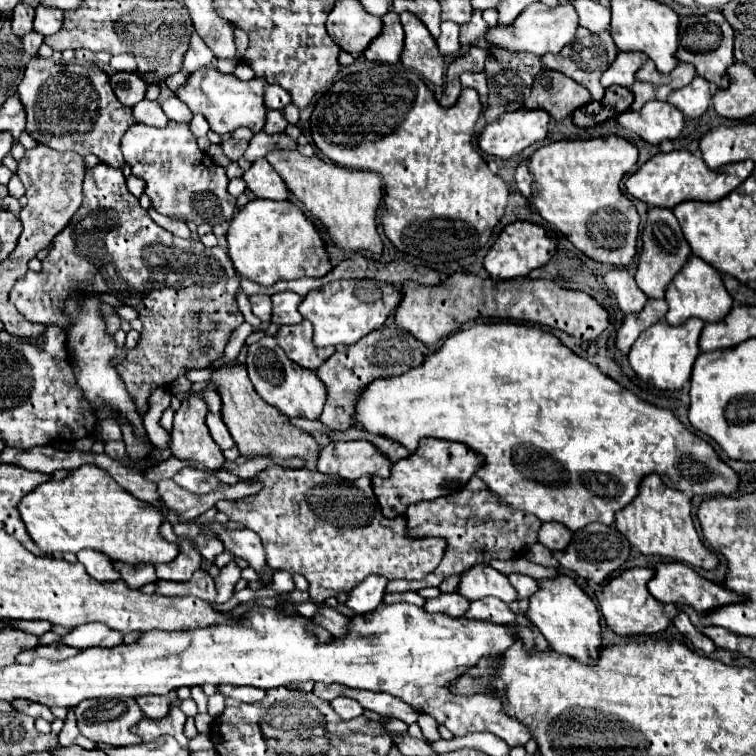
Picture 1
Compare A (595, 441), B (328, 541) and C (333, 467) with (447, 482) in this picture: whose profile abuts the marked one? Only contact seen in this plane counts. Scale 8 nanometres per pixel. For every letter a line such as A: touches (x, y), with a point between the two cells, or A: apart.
A: touches (454, 441)
B: touches (380, 504)
C: touches (381, 475)

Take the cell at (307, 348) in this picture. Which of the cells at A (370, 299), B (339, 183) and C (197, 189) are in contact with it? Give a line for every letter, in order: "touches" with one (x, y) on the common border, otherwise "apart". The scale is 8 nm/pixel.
A: touches (313, 333)
B: apart
C: apart

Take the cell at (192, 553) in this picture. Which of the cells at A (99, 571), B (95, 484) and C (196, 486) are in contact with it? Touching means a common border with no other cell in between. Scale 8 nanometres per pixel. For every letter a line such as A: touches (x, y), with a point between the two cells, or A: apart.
A: apart
B: touches (173, 559)
C: apart

